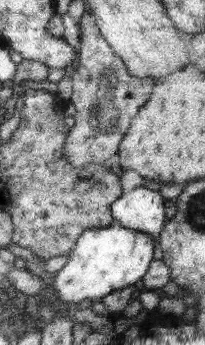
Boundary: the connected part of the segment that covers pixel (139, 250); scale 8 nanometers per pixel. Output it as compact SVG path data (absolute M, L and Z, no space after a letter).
M119 223L109 226L86 229L79 236L75 247L68 253L65 265L54 273L53 289L61 303L67 304L67 310L73 309L83 299L99 299L105 295L139 281L146 275L153 260L155 240L145 232L123 228Z

